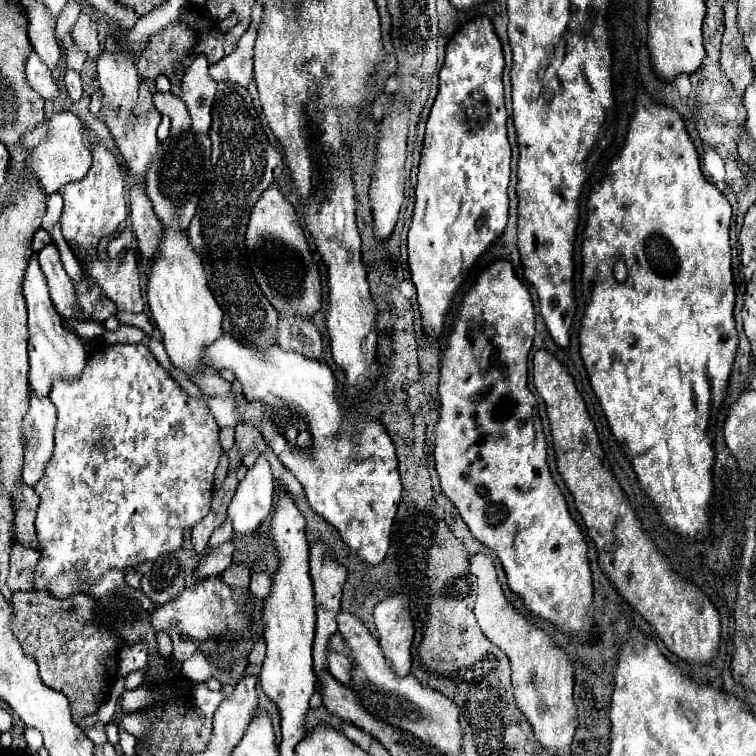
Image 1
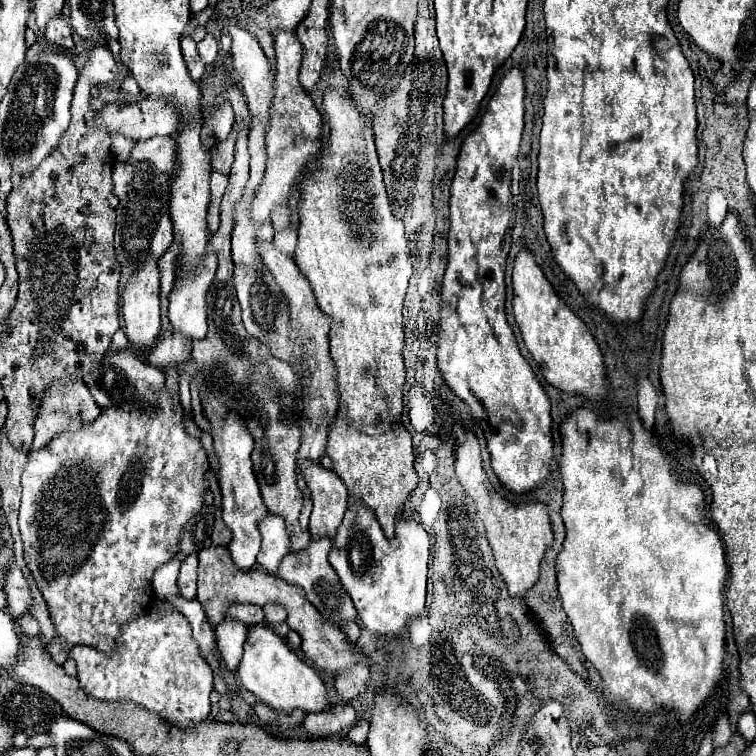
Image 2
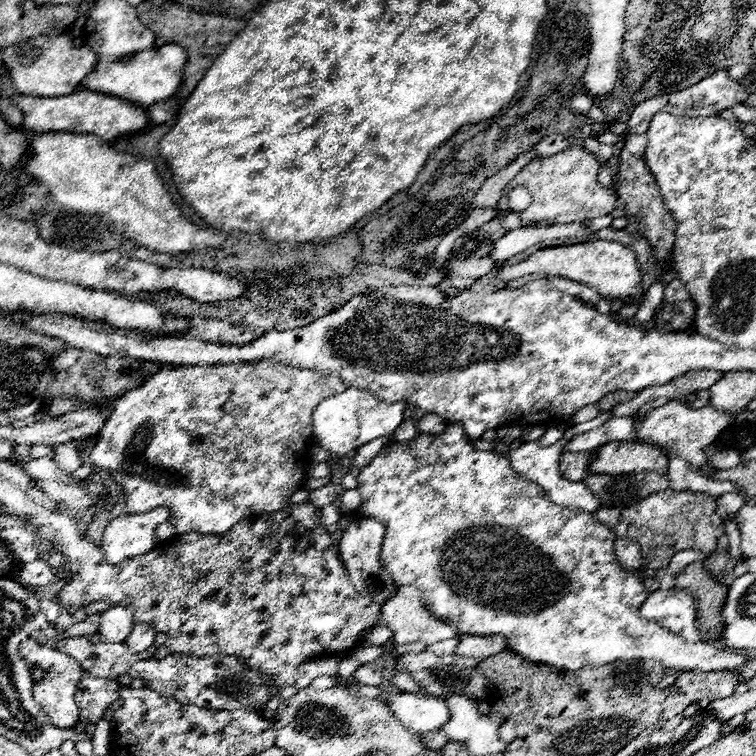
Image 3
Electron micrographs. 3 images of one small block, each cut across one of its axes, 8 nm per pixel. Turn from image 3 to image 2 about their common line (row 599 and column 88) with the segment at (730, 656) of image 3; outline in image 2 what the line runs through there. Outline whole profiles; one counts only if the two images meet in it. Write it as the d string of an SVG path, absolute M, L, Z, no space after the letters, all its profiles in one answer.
M164 386L158 392L158 410L142 410L134 406L110 406L100 412L100 416L82 426L80 430L74 432L62 432L56 434L44 448L30 452L28 454L28 464L22 472L22 504L20 504L20 534L24 542L24 560L38 584L38 590L42 592L50 618L56 624L58 636L66 640L72 646L92 646L100 652L112 652L116 646L116 634L124 622L130 618L140 616L142 612L148 610L148 604L152 602L152 574L160 564L166 564L168 560L174 558L178 552L178 536L182 526L200 512L204 504L204 494L210 490L210 482L206 478L210 464L206 458L206 450L202 448L200 440L190 436L186 426L184 426L184 408L176 396Z

